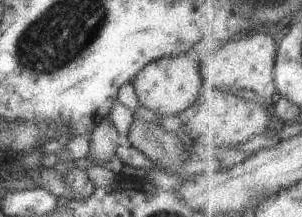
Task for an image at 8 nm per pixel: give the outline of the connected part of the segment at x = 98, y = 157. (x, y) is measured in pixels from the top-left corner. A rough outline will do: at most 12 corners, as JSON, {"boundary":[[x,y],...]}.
{"boundary":[[109,117],[89,138],[87,159],[104,166],[113,158],[120,132]]}

